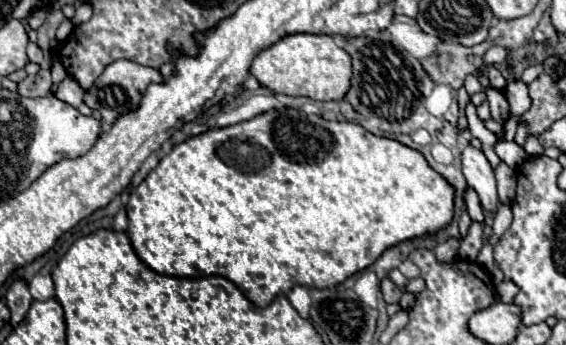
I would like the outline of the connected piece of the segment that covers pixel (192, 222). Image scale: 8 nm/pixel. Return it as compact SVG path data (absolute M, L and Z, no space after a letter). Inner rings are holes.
M276 109L272 113L262 113L250 121L242 121L242 123L236 123L236 125L230 125L224 129L208 129L208 131L176 145L166 157L160 159L158 167L130 193L130 201L126 205L128 219L130 219L128 235L130 235L132 247L138 253L138 257L156 273L170 275L170 277L200 277L202 273L220 275L220 277L234 281L238 285L238 289L244 291L246 299L252 301L256 307L266 307L272 303L274 297L286 295L294 285L328 289L332 285L346 281L350 275L370 267L388 247L400 245L408 239L436 235L440 229L444 229L452 223L454 195L456 195L456 189L440 173L436 173L428 165L428 161L424 159L424 155L420 151L410 149L396 139L372 135L354 123L326 121L320 115L306 115L306 113L302 117L302 113L296 109ZM232 139L234 141L248 141L252 145L246 145L246 151L232 149ZM258 145L262 149L266 149L270 155L256 159L256 151L260 151Z

